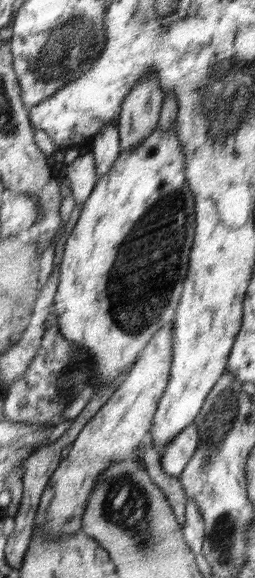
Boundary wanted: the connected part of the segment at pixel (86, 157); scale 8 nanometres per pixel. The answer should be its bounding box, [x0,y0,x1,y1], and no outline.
[65,151,97,205]

